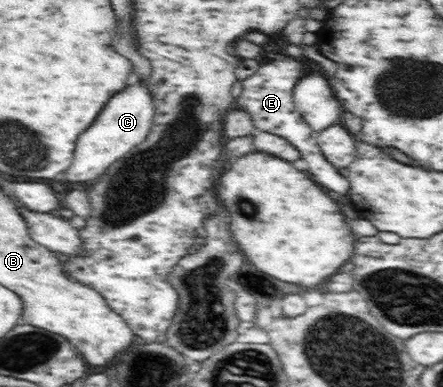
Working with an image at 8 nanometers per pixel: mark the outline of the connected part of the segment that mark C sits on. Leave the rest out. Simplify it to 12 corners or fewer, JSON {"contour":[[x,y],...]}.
{"contour":[[134,81],[78,138],[68,182],[96,180],[155,116]]}

